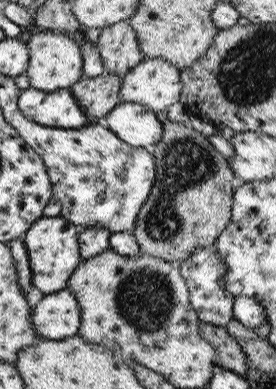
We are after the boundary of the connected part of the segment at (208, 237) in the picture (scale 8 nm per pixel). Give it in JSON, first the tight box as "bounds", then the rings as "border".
{"bounds":[130,121,240,265],"border":[[[164,121],[161,139],[149,150],[155,162],[155,172],[160,172],[164,178],[153,180],[154,184],[150,188],[146,201],[138,209],[130,232],[135,238],[140,253],[160,257],[162,260],[177,265],[197,248],[212,246],[214,239],[229,221],[232,194],[240,183],[233,176],[226,157],[214,150],[207,141],[207,137],[200,134],[199,125],[194,121],[188,125]]]}

